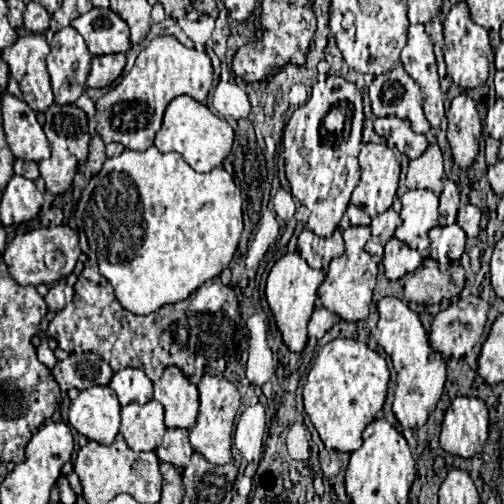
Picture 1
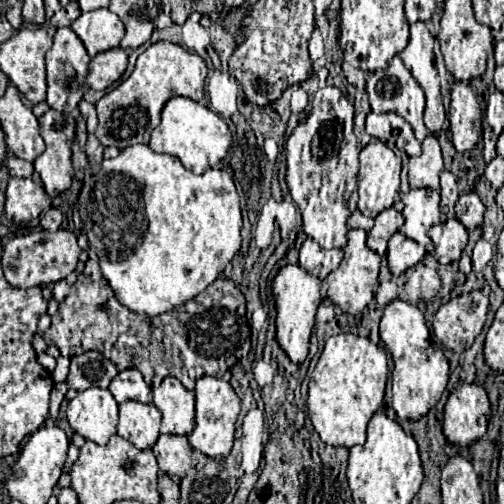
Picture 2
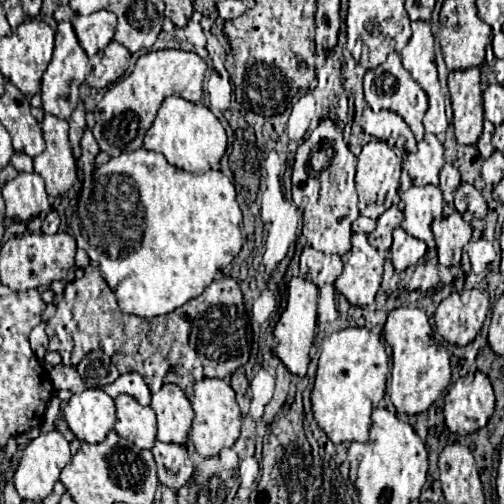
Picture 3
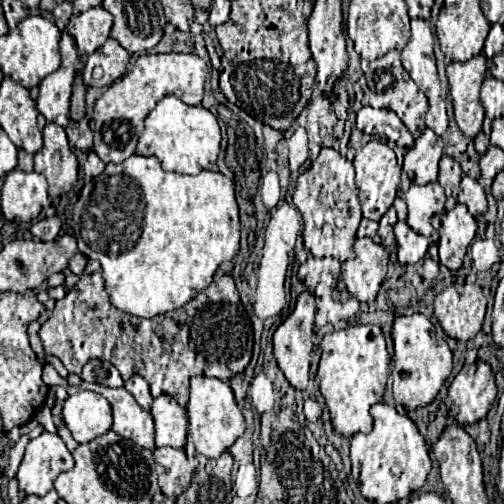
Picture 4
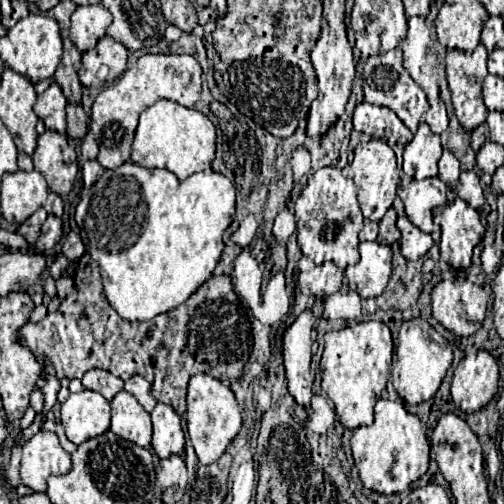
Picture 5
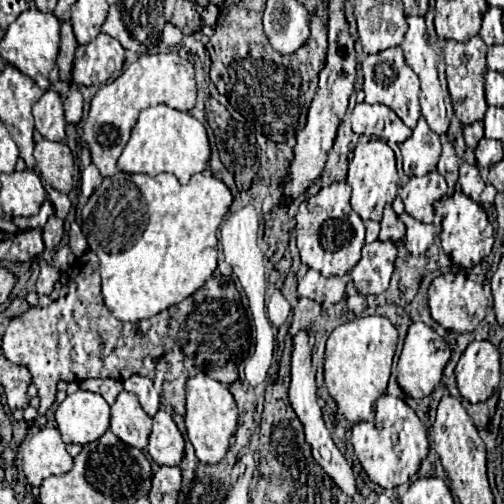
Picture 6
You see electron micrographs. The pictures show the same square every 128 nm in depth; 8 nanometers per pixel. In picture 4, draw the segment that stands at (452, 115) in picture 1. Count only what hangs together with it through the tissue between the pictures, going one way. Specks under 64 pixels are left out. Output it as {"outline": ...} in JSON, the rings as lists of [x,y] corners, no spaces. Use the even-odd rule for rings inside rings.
{"outline":[[[476,54],[466,62],[450,62],[446,74],[450,80],[454,118],[464,136],[474,138],[484,122],[484,108],[478,96],[486,78],[486,56]]]}

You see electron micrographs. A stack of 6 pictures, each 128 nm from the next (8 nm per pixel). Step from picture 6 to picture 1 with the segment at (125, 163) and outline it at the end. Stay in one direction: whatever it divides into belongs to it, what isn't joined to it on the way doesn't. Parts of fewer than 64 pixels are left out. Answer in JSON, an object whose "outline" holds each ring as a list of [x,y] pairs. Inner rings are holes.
{"outline":[[[178,96],[168,104],[168,108],[164,112],[164,122],[162,122],[160,132],[156,134],[154,146],[160,152],[182,154],[184,160],[196,172],[210,172],[212,168],[220,166],[222,160],[230,154],[232,142],[234,142],[234,130],[224,118],[212,114],[206,104],[196,102],[190,96]]]}

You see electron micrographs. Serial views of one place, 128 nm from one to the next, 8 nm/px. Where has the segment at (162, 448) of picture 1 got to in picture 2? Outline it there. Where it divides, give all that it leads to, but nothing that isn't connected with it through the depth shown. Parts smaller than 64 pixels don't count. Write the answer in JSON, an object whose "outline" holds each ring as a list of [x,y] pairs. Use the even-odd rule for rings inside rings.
{"outline":[[[160,436],[158,442],[152,448],[158,466],[164,474],[172,476],[172,480],[182,480],[192,464],[190,464],[190,454],[192,446],[188,444],[186,436]]]}

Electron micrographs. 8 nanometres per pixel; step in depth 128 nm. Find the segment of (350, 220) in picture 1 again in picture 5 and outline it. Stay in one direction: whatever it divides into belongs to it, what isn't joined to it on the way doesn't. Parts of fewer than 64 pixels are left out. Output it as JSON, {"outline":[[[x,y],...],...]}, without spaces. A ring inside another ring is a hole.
{"outline":[[[364,220],[364,228],[360,232],[360,240],[376,240],[378,238],[378,222]]]}

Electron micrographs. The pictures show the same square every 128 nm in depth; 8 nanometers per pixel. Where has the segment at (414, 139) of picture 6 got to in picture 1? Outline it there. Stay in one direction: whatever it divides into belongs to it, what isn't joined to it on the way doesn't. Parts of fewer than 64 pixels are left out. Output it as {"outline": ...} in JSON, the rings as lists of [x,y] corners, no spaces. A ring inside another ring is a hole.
{"outline":[[[430,144],[420,158],[410,160],[406,186],[408,188],[426,188],[426,190],[432,190],[434,194],[440,194],[442,176],[444,176],[442,151],[438,148],[438,144]]]}

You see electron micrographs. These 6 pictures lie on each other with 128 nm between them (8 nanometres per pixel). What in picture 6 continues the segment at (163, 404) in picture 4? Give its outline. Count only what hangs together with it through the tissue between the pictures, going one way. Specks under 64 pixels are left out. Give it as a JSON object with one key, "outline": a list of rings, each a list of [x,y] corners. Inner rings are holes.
{"outline":[[[164,410],[154,416],[154,426],[146,450],[150,458],[160,466],[178,466],[184,456],[184,438],[172,416]]]}

